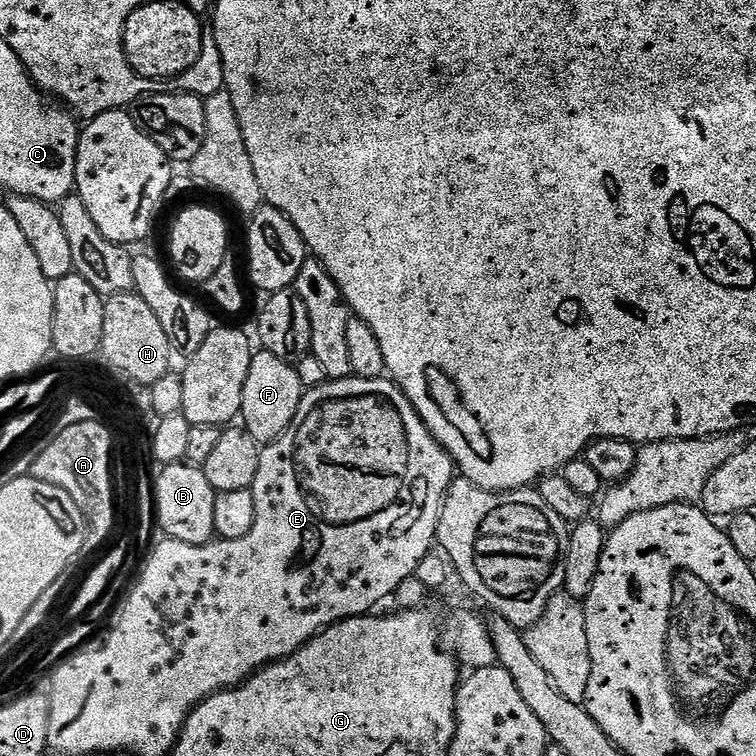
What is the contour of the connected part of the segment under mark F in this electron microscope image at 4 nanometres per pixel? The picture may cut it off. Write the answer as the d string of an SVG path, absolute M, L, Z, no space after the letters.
M257 351L250 362L250 374L246 374L246 386L242 390L240 416L243 427L254 434L262 446L271 444L292 426L292 419L305 391L293 365L274 357L272 353Z

